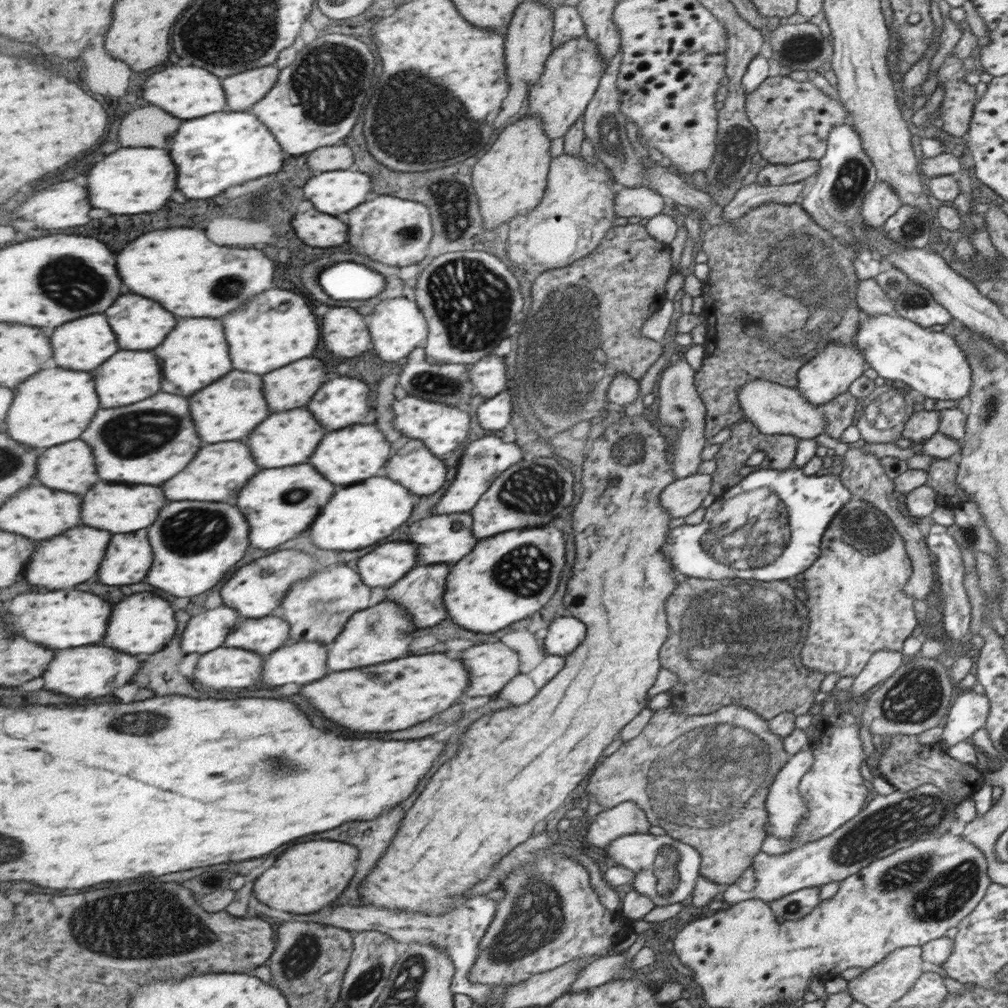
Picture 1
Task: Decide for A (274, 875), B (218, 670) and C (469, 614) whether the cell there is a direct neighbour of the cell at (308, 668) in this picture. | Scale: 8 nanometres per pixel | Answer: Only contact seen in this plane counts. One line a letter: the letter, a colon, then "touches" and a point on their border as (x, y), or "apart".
A: apart
B: touches (264, 666)
C: apart

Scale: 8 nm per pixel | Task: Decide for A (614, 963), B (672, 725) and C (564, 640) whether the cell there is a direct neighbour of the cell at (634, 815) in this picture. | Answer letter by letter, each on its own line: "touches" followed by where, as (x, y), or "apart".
A: apart
B: touches (617, 804)
C: apart

